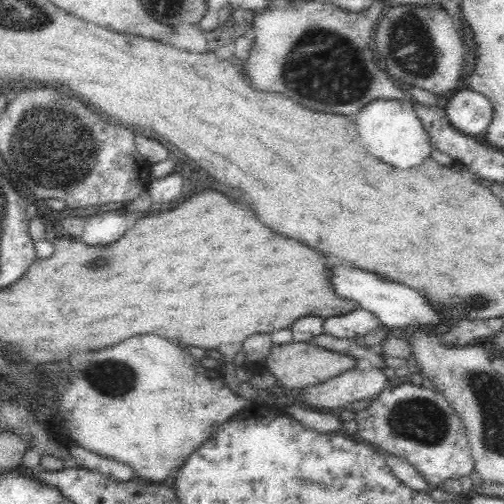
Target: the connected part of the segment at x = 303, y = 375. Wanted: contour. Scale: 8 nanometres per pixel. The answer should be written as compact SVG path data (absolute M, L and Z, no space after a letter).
M293 341L282 345L274 344L266 357L264 368L278 380L282 387L292 391L306 390L306 388L324 384L330 378L336 378L348 370L354 370L357 368L357 363L353 356L316 347L310 342Z

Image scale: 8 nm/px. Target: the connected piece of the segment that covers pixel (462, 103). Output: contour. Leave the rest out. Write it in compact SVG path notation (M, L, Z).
M464 86L448 100L445 113L456 130L482 138L493 117L493 104L483 94Z

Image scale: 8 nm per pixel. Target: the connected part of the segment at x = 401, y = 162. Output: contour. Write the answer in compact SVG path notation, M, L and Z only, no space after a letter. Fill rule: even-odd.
M378 99L376 102L366 104L358 114L356 114L356 128L358 136L382 136L384 142L362 142L368 152L392 166L410 166L424 162L430 157L434 146L430 142L430 137L426 132L425 126L418 118L414 110L411 99Z

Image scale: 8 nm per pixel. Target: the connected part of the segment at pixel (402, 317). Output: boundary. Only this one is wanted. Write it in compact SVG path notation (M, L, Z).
M332 265L326 270L326 277L338 297L358 303L358 307L367 310L378 317L382 328L396 332L408 326L410 329L418 329L420 326L434 328L442 322L442 314L436 313L430 303L422 295L410 287L392 281L384 281L376 273L362 270L353 265Z

